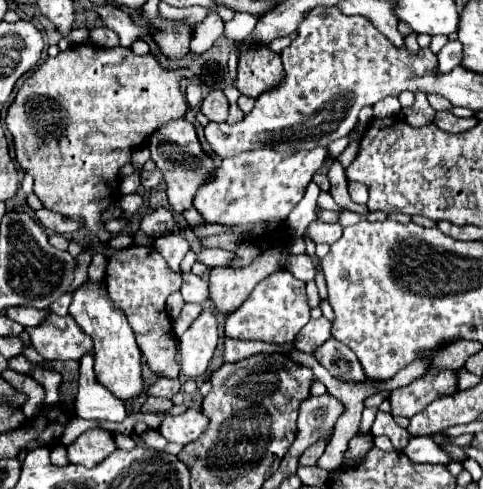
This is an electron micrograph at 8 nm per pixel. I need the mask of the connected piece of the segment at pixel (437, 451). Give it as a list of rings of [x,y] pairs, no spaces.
[[[416,436],[406,446],[406,456],[418,464],[450,464],[452,456],[428,436]]]

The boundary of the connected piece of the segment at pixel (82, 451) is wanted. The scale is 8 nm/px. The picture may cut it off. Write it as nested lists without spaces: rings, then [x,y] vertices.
[[[92,428],[78,436],[66,450],[70,464],[82,464],[86,468],[92,468],[116,450],[116,442],[112,440],[110,432]]]

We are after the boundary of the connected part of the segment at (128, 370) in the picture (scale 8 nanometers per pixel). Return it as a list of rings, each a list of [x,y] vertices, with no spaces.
[[[84,282],[74,294],[70,304],[70,314],[76,324],[94,340],[96,362],[94,372],[96,380],[106,386],[122,402],[132,402],[142,394],[142,356],[136,346],[134,330],[130,328],[126,314],[112,302],[104,282]]]

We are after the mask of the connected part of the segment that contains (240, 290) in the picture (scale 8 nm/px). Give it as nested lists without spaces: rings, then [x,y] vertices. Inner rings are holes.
[[[226,266],[212,268],[208,278],[210,284],[208,298],[212,302],[212,308],[224,316],[238,310],[254,290],[254,286],[262,280],[250,276],[252,276],[252,268],[236,268],[236,270]]]

